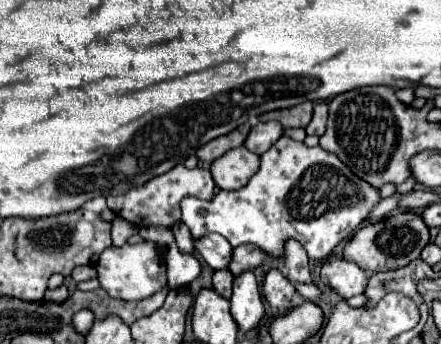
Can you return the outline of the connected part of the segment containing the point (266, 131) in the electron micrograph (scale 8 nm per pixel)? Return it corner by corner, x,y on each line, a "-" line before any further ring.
268,121
268,123
258,123
256,127
252,127
248,139
246,139
246,147
252,153
262,155
264,151
268,151
280,137
284,135
282,125
278,125
278,121

